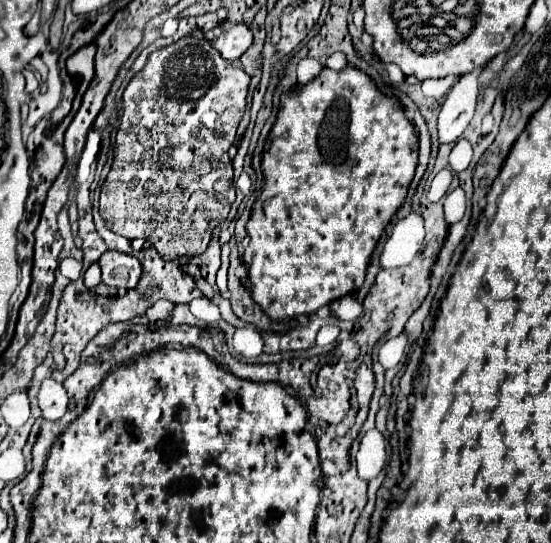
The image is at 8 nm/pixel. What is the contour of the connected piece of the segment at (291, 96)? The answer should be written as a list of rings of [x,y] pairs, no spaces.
[[[347,65],[341,71],[333,71],[329,67],[323,67],[323,71],[309,81],[303,89],[297,91],[289,91],[281,97],[281,107],[277,113],[277,119],[273,123],[273,129],[267,137],[265,149],[263,149],[263,159],[261,159],[261,169],[263,169],[263,191],[257,197],[253,211],[251,211],[251,219],[247,221],[247,233],[249,233],[249,245],[245,247],[245,267],[249,273],[249,283],[251,283],[251,295],[253,301],[257,305],[261,305],[261,309],[271,317],[271,319],[291,319],[297,315],[311,315],[315,313],[319,307],[329,305],[331,301],[347,295],[347,293],[355,293],[365,279],[365,271],[371,259],[371,253],[377,245],[377,241],[381,239],[385,227],[391,223],[393,215],[397,213],[397,209],[403,205],[405,195],[407,195],[407,187],[415,175],[415,167],[417,167],[417,135],[413,131],[413,123],[405,117],[403,113],[403,105],[393,99],[393,97],[385,97],[377,85],[369,79],[367,73],[363,73],[357,67]]]

